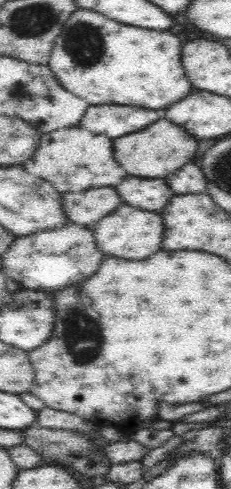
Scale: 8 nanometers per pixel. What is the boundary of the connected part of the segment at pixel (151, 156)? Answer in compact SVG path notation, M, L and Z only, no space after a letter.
M159 119L147 129L139 133L131 133L127 137L119 137L113 141L115 149L115 161L133 177L167 177L173 171L187 165L197 151L197 141L193 135L189 135L185 129L169 123L167 119Z

